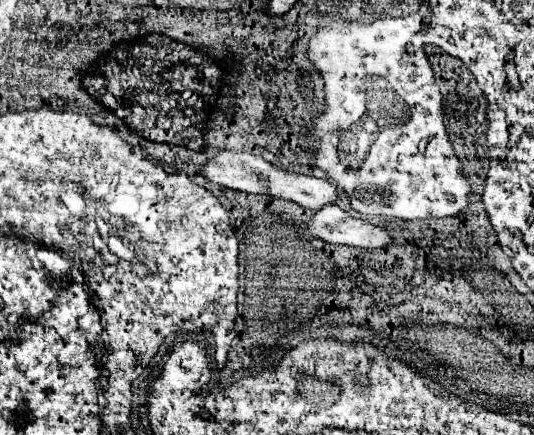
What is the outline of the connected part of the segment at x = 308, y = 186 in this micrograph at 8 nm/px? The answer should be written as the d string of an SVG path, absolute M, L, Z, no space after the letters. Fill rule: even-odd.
M222 149L222 151L218 151L216 157L206 161L206 165L200 169L200 175L204 175L206 179L210 179L226 189L282 197L282 199L288 199L288 201L292 201L304 209L312 209L312 211L318 211L318 207L324 207L324 205L332 203L334 199L338 199L338 191L326 179L288 173L288 171L278 169L272 163L264 161L262 157L254 157L250 153L238 153L238 151L230 151L230 149Z

